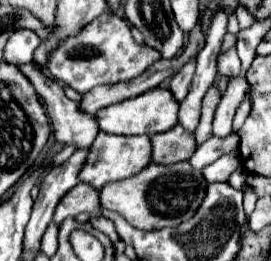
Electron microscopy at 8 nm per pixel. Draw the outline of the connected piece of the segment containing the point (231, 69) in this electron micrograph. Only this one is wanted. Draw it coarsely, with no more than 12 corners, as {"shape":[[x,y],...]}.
{"shape":[[235,47],[217,57],[217,73],[235,77],[239,57]]}

